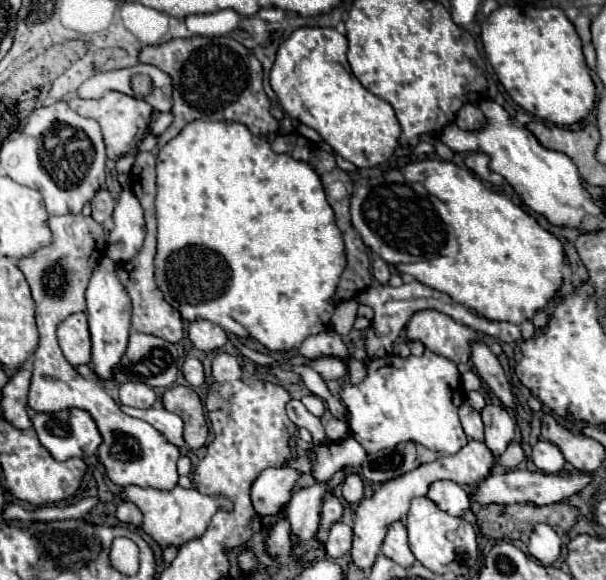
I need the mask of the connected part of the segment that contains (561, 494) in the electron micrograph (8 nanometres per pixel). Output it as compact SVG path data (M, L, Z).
M508 470L504 474L490 474L486 480L478 484L476 490L470 492L470 502L472 504L554 504L560 500L570 498L574 492L582 490L590 482L588 476L584 474L542 474L542 472L528 472L528 470Z

